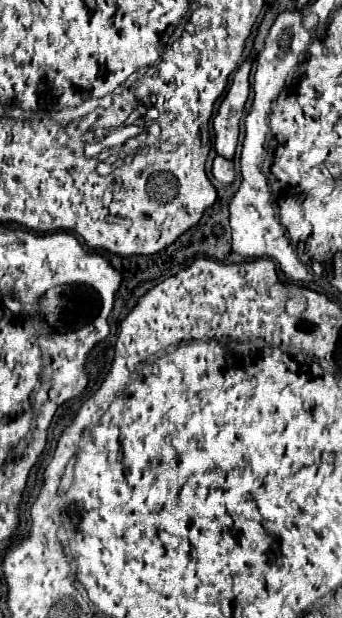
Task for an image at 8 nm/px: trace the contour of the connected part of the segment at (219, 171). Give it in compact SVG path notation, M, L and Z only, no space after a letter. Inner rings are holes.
M217 155L217 157L213 159L213 169L211 169L211 173L213 173L213 177L215 177L217 181L221 181L221 183L231 183L231 181L235 179L233 161Z

